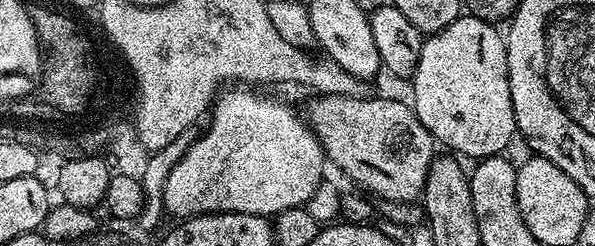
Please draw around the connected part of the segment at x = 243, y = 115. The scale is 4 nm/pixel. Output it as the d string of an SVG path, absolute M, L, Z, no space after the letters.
M228 87L217 96L211 110L210 118L212 122L208 125L205 133L201 132L197 136L196 142L188 148L186 155L178 159L174 171L170 171L170 179L166 179L164 188L164 211L172 219L187 219L190 217L201 217L203 213L245 213L246 215L258 215L259 217L275 218L277 213L287 209L298 209L307 206L307 203L315 195L316 189L321 181L325 180L324 165L326 158L324 149L320 145L320 140L312 134L311 128L303 116L300 117L284 101L275 101L272 97L267 97L264 93L255 93L252 87Z

